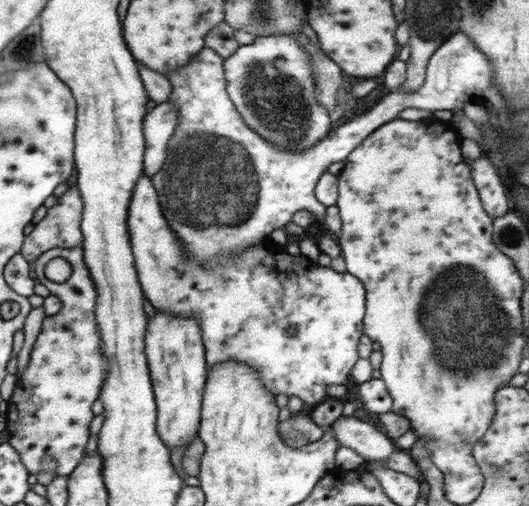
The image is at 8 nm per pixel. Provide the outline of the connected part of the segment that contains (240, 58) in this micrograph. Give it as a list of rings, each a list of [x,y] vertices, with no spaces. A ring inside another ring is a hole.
[[[291,34],[257,37],[253,44],[241,45],[232,56],[224,60],[226,90],[245,124],[259,132],[259,136],[286,150],[309,149],[323,140],[332,128],[329,110],[317,100],[312,72],[313,64],[309,56],[300,48],[296,36]]]

